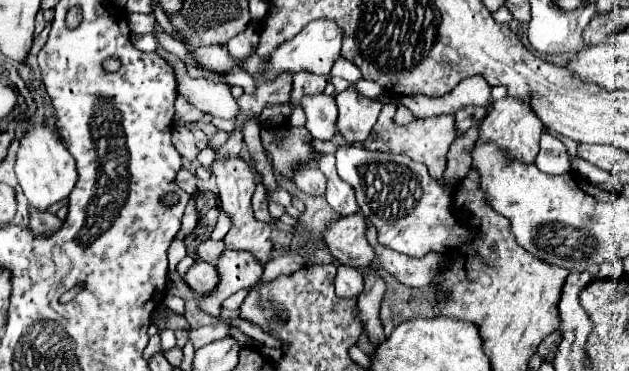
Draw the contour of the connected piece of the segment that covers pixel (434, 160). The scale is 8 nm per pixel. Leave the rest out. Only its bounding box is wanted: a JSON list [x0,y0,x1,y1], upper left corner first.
[362,104,456,180]

